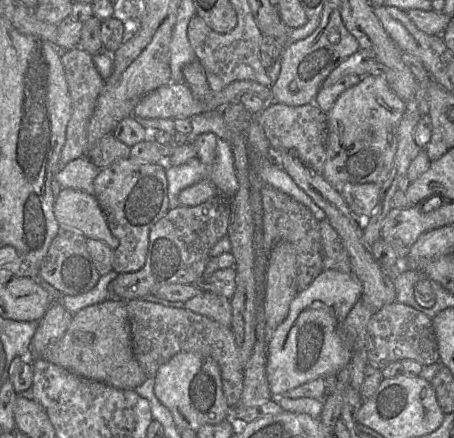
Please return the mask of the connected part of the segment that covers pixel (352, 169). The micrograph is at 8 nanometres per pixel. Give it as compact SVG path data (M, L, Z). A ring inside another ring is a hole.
M365 75L361 81L345 90L326 113L327 141L326 160L321 173L331 185L339 188L346 183L381 185L387 178L398 147L398 129L406 108L403 101L390 87L386 79Z

